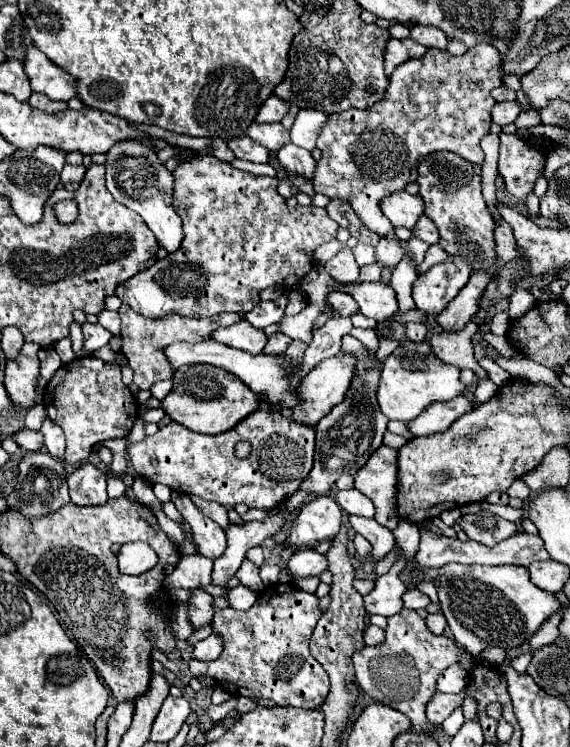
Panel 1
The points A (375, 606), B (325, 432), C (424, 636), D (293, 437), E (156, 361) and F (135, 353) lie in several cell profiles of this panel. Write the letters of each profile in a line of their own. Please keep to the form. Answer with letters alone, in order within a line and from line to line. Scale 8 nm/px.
A
B
C
D
E F

